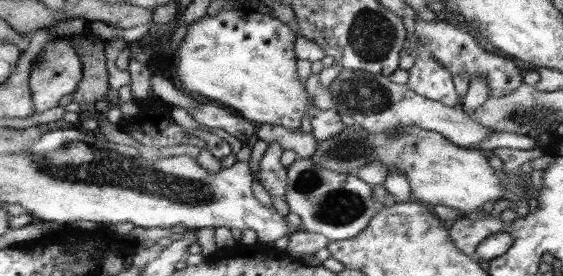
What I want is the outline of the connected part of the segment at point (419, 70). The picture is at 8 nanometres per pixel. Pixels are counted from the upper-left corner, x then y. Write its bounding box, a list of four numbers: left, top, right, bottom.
[407,43,462,106]

